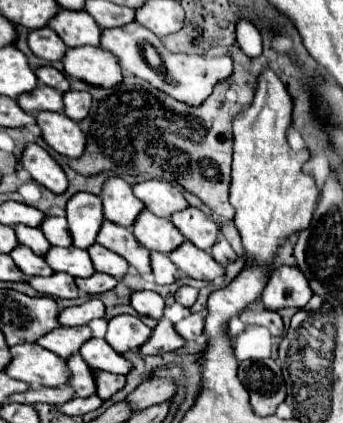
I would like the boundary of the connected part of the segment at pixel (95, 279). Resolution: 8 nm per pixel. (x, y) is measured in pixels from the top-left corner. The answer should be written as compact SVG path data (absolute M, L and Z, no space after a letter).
M95 272L89 278L75 278L75 284L81 292L93 296L93 294L101 294L101 292L107 292L107 290L115 288L117 278L113 278L109 274L103 274L103 272Z

